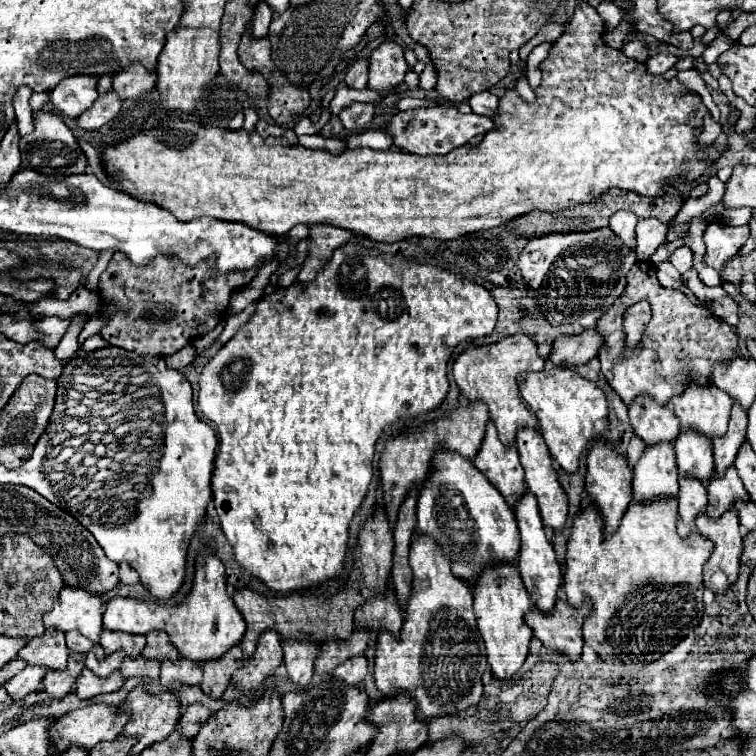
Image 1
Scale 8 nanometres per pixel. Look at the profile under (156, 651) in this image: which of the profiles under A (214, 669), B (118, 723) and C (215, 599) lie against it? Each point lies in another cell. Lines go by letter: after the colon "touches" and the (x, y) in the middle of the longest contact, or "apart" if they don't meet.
A: apart
B: apart
C: touches (169, 639)

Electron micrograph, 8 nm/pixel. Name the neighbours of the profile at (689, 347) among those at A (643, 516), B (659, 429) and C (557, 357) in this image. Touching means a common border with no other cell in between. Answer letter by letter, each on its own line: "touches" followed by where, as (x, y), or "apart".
A: apart
B: touches (650, 398)
C: touches (602, 338)

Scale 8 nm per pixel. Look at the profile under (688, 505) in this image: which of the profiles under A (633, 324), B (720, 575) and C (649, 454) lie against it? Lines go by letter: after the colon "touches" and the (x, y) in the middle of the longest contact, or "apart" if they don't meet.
A: apart
B: touches (696, 519)
C: touches (678, 486)

